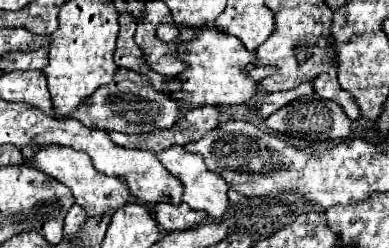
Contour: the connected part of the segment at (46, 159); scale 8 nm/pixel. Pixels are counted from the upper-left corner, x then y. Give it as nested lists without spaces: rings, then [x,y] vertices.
[[[50,144],[50,146],[42,146],[38,148],[38,152],[28,160],[30,166],[34,166],[36,170],[52,176],[54,180],[66,184],[74,198],[76,198],[76,204],[80,204],[88,214],[106,214],[108,210],[118,210],[120,206],[124,206],[126,202],[134,200],[132,194],[128,192],[128,186],[116,178],[116,176],[106,176],[106,174],[100,174],[94,170],[92,166],[92,160],[88,158],[88,154],[84,152],[78,152],[78,150],[72,150],[70,146],[58,146],[58,144]]]

